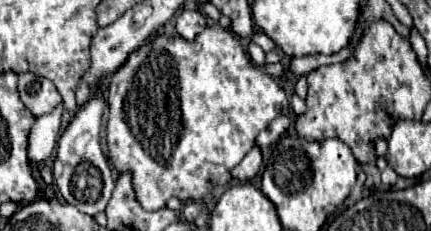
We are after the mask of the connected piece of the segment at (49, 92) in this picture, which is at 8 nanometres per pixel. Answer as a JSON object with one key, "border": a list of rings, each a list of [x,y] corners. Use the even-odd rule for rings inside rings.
{"border":[[[32,72],[20,74],[18,94],[34,118],[50,114],[62,102],[62,96],[54,88],[54,84],[50,84],[50,80]]]}

